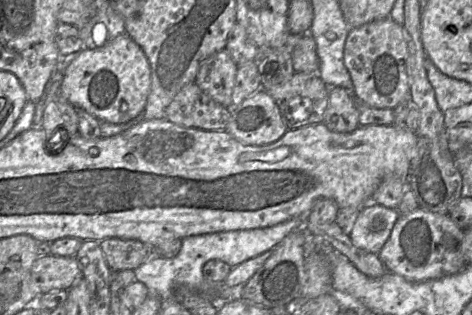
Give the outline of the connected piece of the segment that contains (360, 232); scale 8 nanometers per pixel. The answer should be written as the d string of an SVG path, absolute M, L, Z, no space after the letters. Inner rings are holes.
M368 203L357 214L349 234L351 241L358 248L378 254L398 218L397 209L387 208L378 203Z

